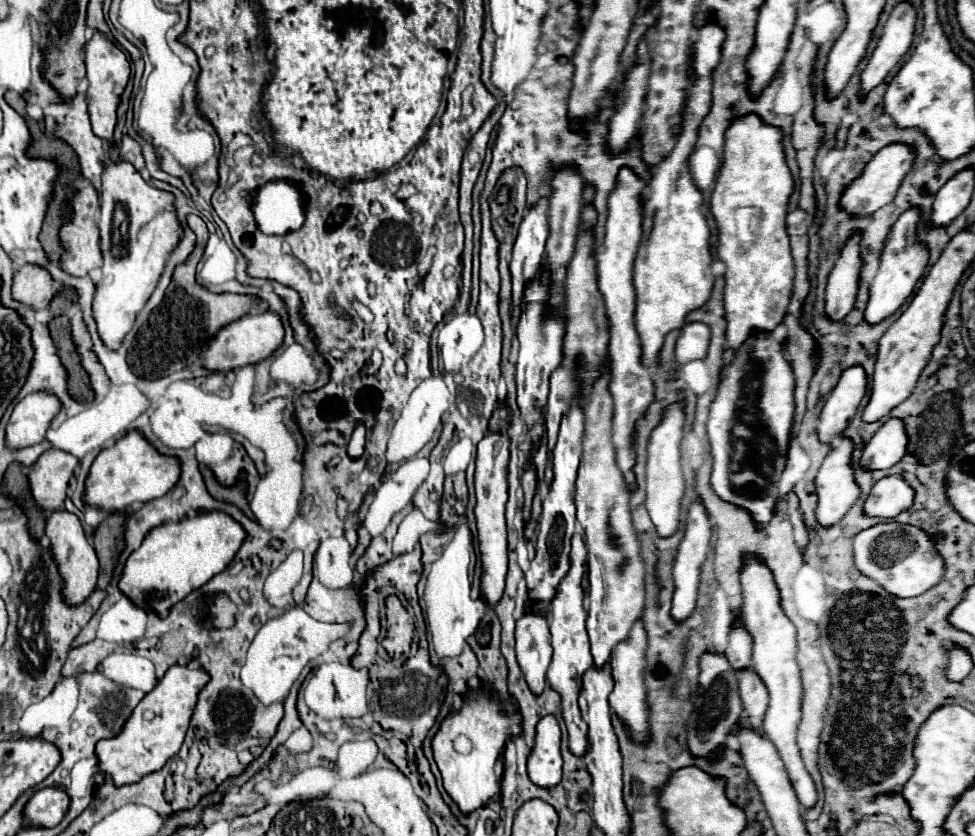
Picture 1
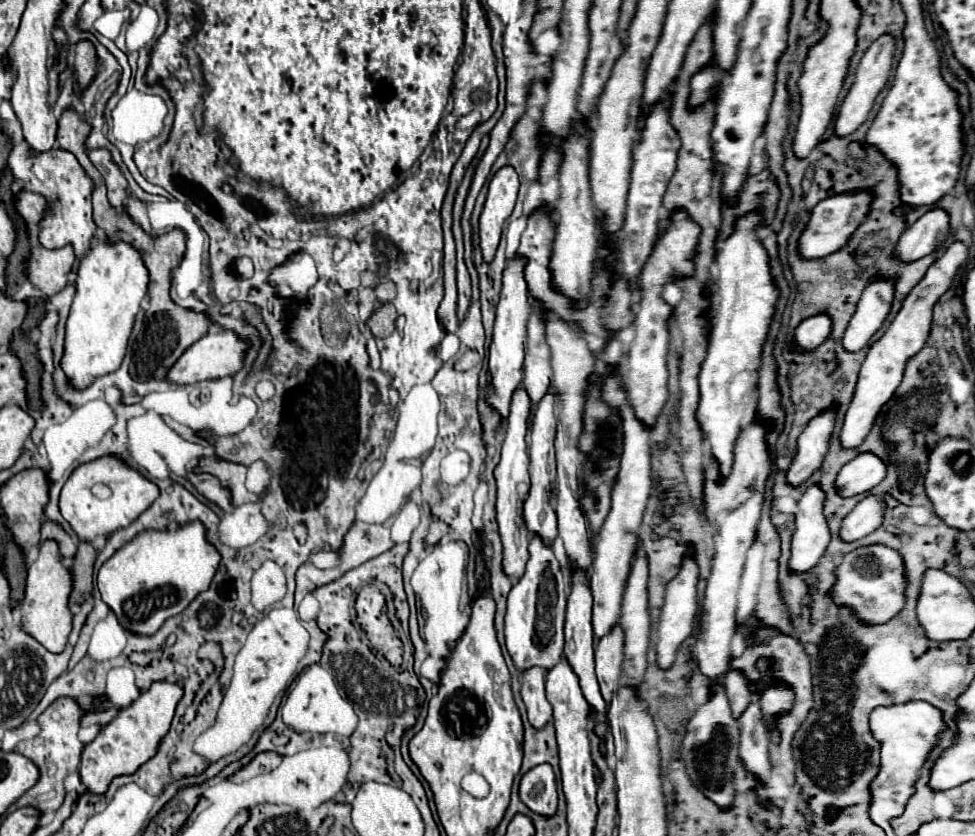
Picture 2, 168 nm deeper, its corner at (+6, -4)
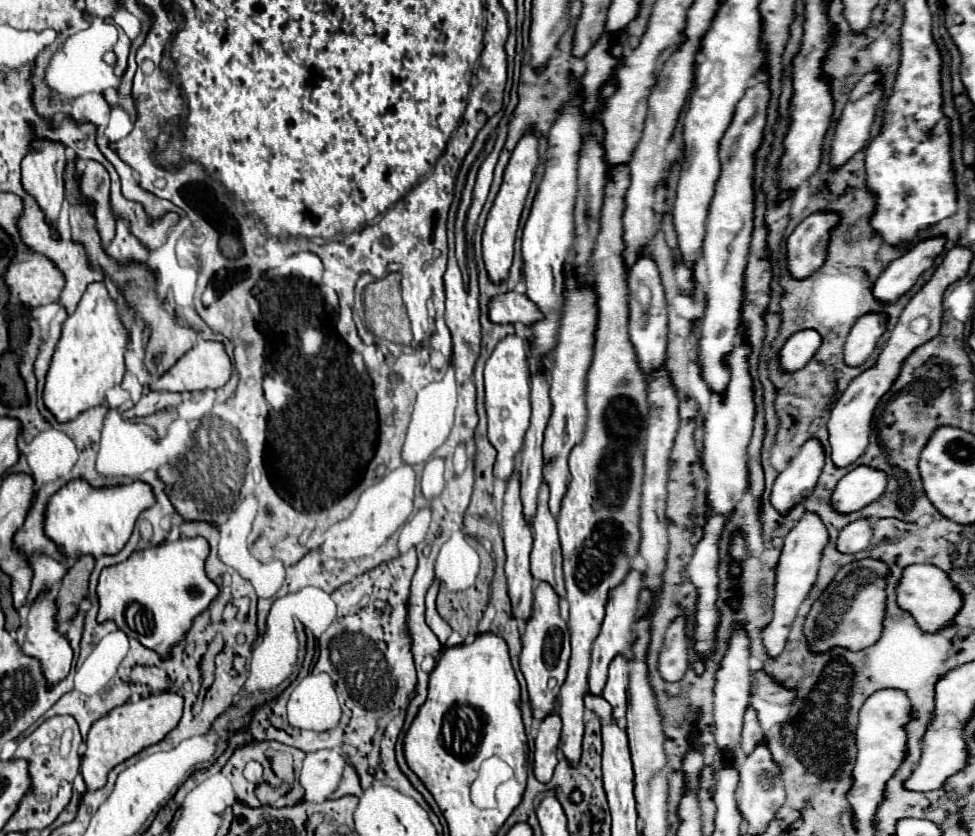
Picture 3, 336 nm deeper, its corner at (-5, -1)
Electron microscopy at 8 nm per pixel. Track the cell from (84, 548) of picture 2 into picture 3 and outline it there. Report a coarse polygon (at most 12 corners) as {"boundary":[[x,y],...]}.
{"boundary":[[94,557],[68,569],[58,593],[58,621],[66,623],[88,593]]}

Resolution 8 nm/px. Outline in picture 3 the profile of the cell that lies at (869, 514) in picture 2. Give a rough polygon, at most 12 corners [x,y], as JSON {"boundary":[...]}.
{"boundary":[[856,519],[840,531],[836,547],[858,553],[870,545],[870,519]]}

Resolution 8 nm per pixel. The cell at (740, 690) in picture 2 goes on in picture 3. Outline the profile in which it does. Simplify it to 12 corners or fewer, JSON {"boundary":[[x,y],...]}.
{"boundary":[[748,707],[744,715],[742,751],[746,755],[762,739],[758,713]]}

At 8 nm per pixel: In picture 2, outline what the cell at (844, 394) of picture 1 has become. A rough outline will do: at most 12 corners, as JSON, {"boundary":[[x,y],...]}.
{"boundary":[[835,410],[815,416],[797,440],[789,486],[805,484],[821,468]]}

